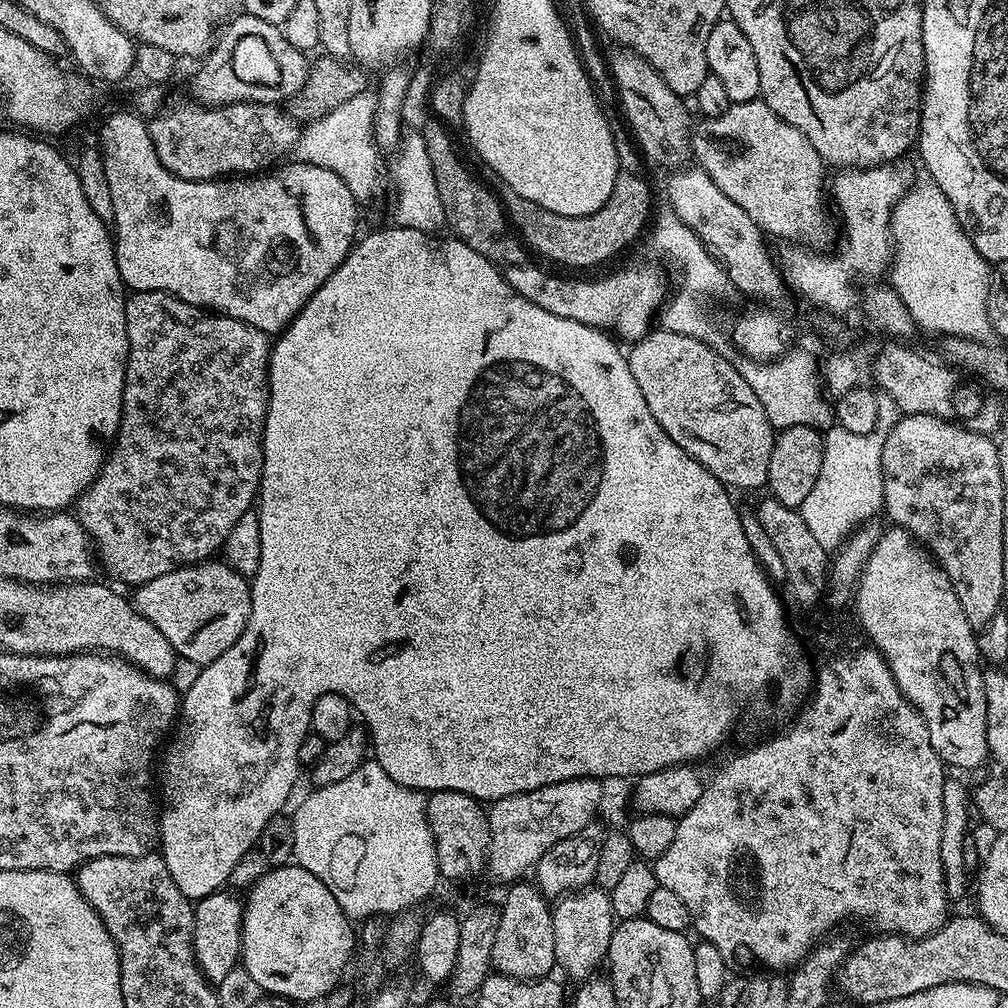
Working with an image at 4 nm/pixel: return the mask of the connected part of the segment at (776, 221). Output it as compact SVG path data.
M763 98L731 104L726 114L718 114L718 118L706 116L699 122L700 125L697 123L691 129L691 159L710 177L714 186L730 198L730 202L742 206L742 210L754 218L761 232L784 240L780 242L813 250L828 250L837 243L838 228L828 217L829 205L826 203L826 165L818 150L810 146L810 138L806 138L802 130L794 130L790 122L778 118Z

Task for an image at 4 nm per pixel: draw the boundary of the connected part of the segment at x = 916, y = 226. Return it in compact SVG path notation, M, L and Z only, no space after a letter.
M930 178L923 179L917 179L909 187L892 211L890 287L896 291L898 298L902 298L906 310L910 310L910 318L921 333L937 332L940 338L987 341L993 335L988 318L988 295L992 281L990 262L978 254L974 242L964 233L964 227L954 214L954 206L950 206L950 198L946 198L946 194L942 194Z

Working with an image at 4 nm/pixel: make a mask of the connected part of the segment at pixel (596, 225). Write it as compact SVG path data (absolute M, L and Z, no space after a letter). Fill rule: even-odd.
M628 170L621 171L620 177L614 182L614 190L606 206L589 216L554 214L554 210L546 210L538 206L538 202L530 202L530 198L514 194L514 190L505 184L499 185L498 199L504 205L511 227L531 251L533 248L538 255L556 264L565 264L568 268L592 268L595 264L604 264L623 248L630 247L639 238L644 223L647 220L649 223L654 208L647 182Z

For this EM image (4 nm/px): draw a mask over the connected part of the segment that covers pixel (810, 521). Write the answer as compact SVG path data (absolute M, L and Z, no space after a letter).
M888 406L881 411L880 423L870 434L850 434L850 430L833 426L823 433L822 467L806 502L798 511L806 522L806 527L814 534L814 539L830 554L844 545L849 534L862 524L869 523L872 516L884 506L884 475L880 459L882 446L888 437L888 429L896 425L898 412Z

